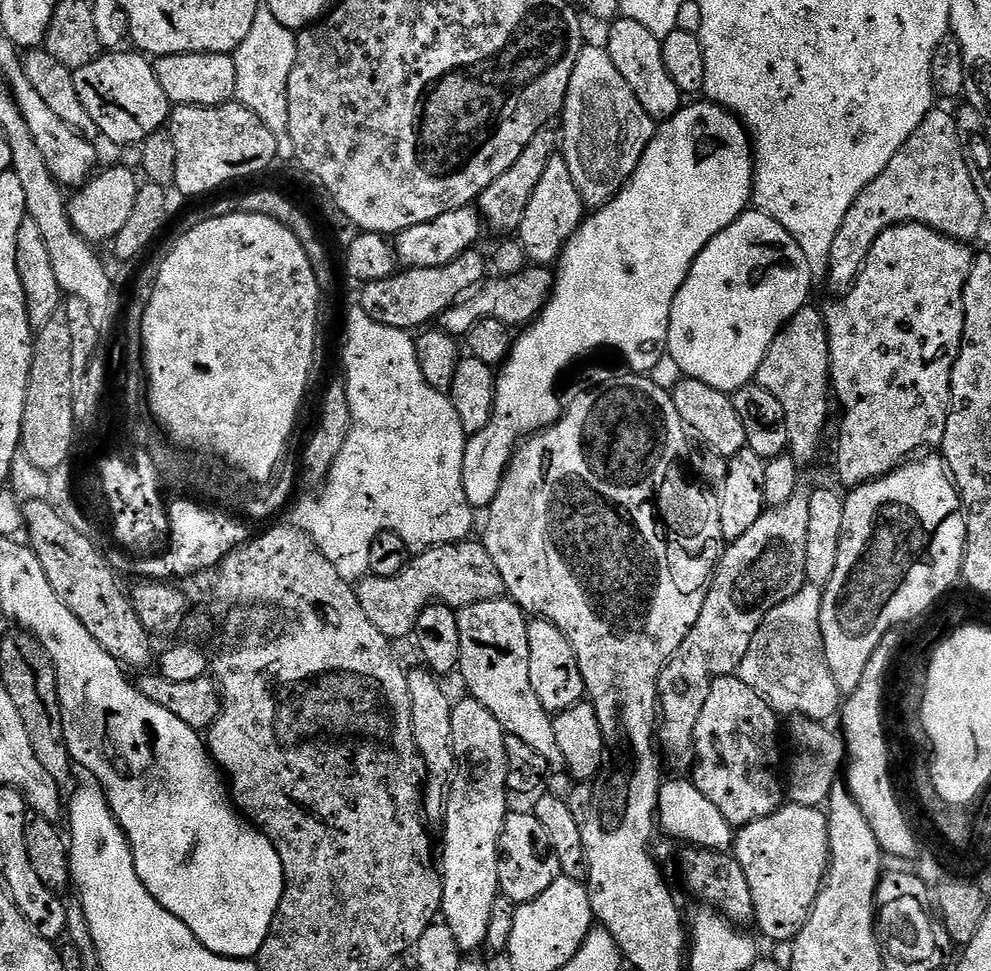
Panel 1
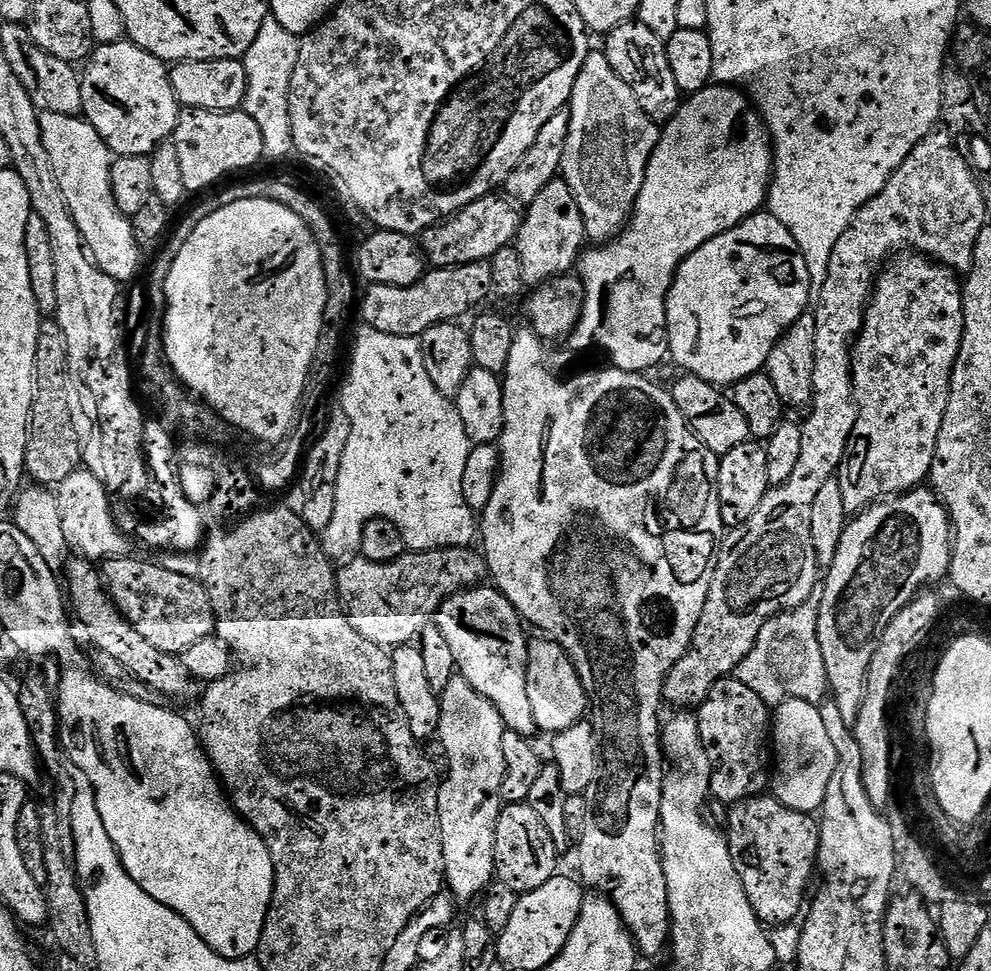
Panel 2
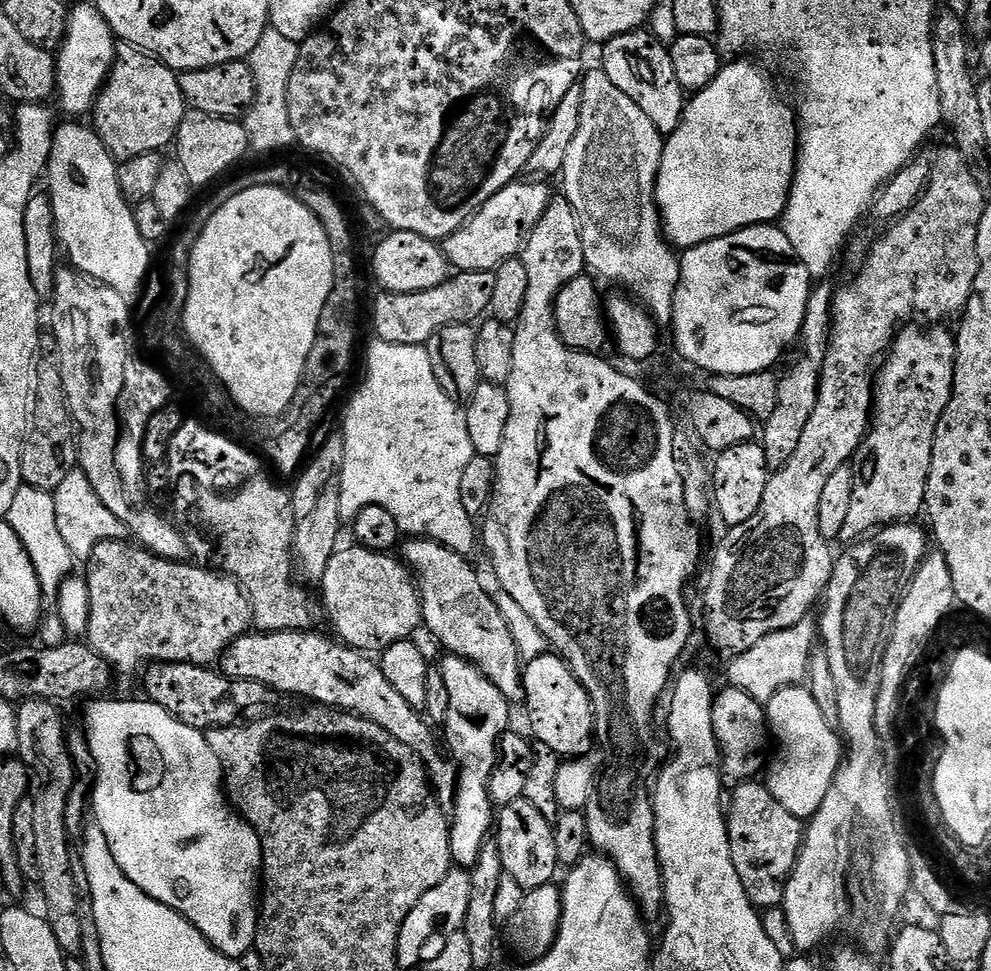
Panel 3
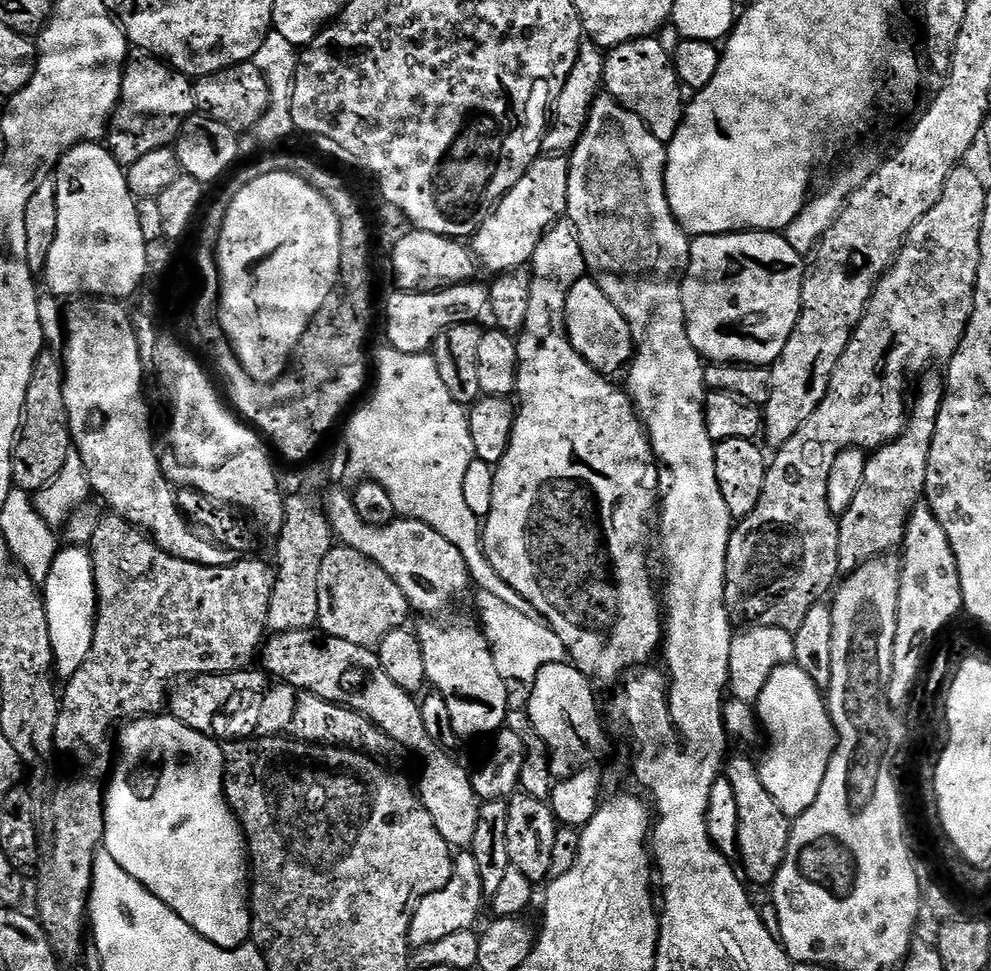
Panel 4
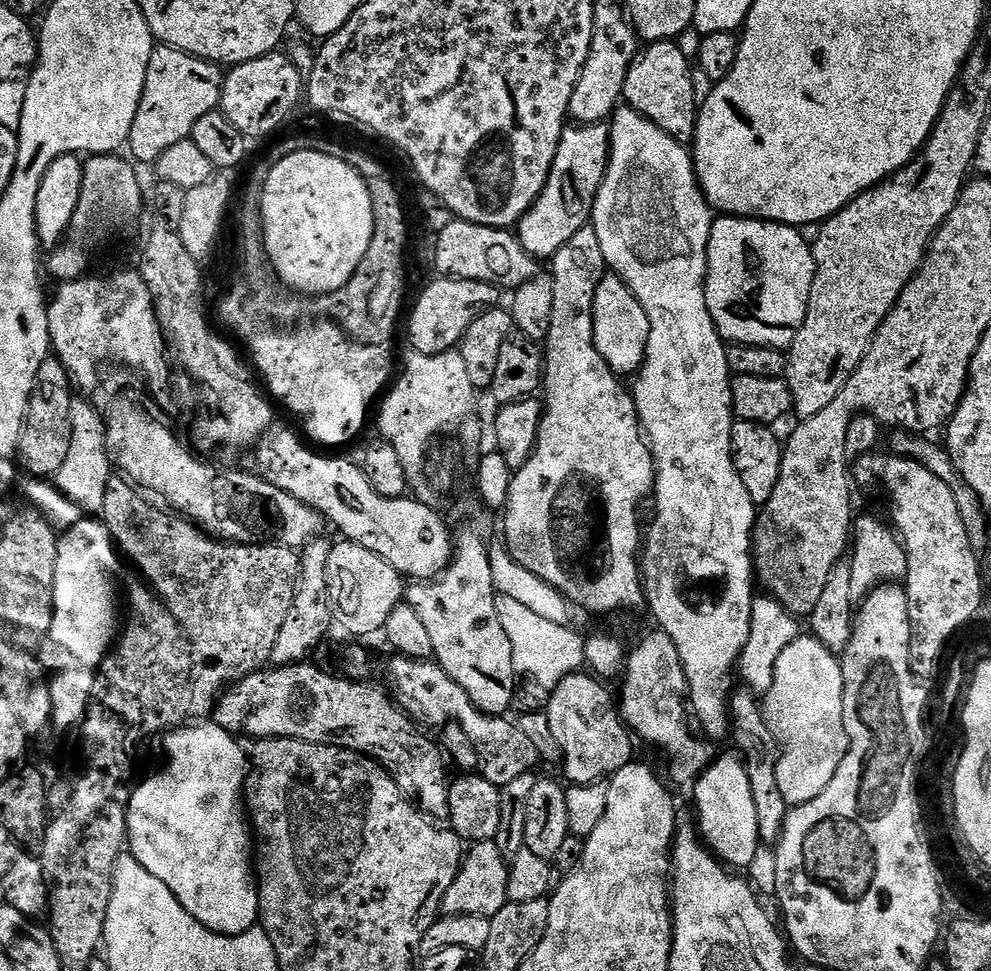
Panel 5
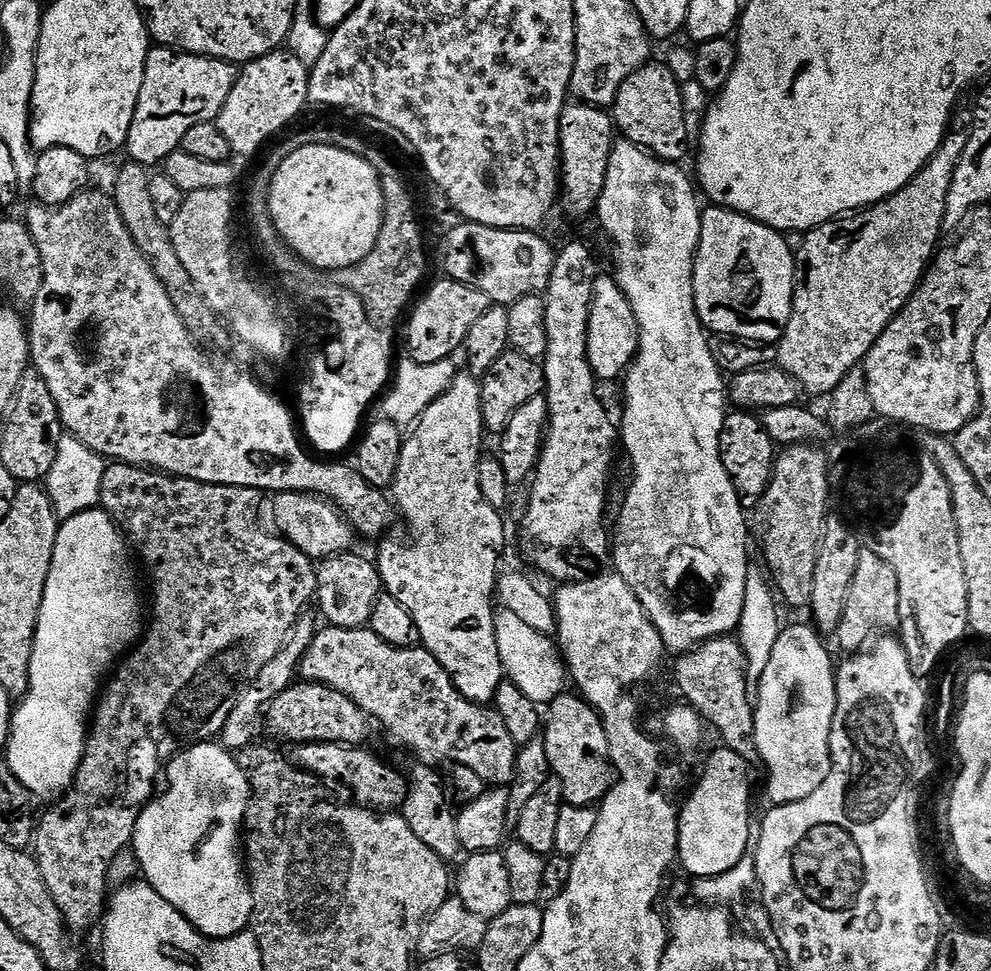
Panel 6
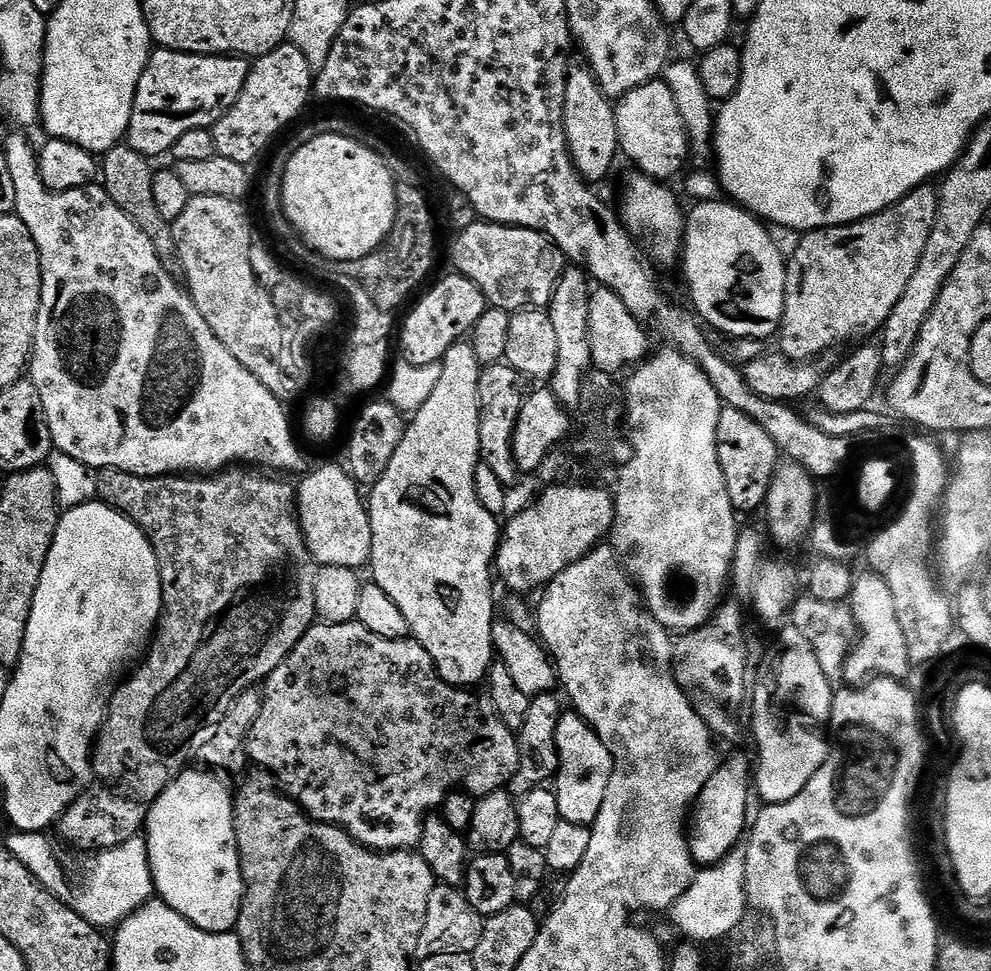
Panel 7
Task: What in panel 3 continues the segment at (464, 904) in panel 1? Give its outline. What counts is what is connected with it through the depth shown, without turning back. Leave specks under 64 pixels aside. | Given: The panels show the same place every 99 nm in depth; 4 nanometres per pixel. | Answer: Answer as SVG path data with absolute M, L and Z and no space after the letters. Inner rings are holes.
M448 654L445 657L439 665L450 695L450 707L444 721L444 742L451 759L458 767L457 793L450 824L450 850L453 865L471 870L478 862L482 846L490 838L491 828L492 831L494 828L496 810L489 798L489 779L496 765L500 738L511 725L512 706L476 665L462 656Z

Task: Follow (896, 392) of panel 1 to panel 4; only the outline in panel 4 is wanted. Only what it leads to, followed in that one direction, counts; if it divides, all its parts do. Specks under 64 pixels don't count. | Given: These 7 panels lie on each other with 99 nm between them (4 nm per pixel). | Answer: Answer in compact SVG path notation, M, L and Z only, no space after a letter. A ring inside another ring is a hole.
M929 370L919 377L916 401L911 401L908 426L896 440L883 444L869 455L866 478L858 486L858 495L850 510L839 517L838 558L840 571L847 574L861 568L867 560L892 554L903 545L908 517L921 503L926 486L926 466L930 462L930 446L934 442L936 419L944 401L945 377Z

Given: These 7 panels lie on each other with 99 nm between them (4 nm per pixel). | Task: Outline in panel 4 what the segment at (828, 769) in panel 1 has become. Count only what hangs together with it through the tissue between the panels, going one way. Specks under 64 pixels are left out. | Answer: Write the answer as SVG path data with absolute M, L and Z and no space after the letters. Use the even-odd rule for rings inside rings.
M795 663L784 664L770 674L754 707L759 727L768 731L768 757L758 764L762 786L778 802L782 814L789 818L801 816L818 798L838 743L825 693Z

